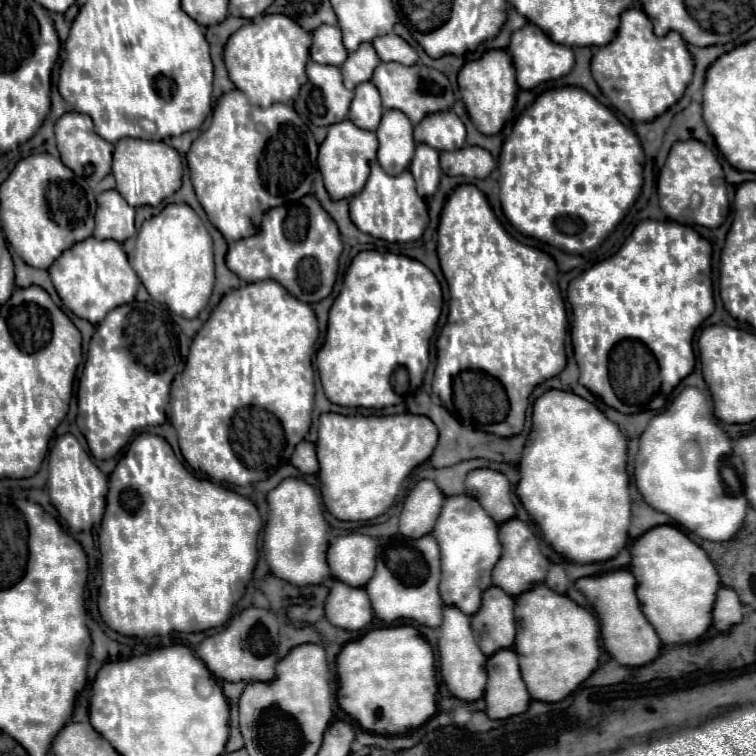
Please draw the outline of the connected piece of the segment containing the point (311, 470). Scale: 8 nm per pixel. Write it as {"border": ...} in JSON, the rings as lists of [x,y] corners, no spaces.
{"border":[[[307,440],[297,444],[297,448],[291,456],[291,464],[303,474],[317,474],[319,462],[317,462],[317,456],[315,456],[315,446]]]}

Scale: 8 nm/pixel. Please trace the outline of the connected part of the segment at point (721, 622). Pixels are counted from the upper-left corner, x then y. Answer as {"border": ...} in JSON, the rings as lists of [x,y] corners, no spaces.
{"border":[[[721,588],[719,598],[715,602],[715,622],[713,622],[713,626],[719,632],[729,632],[729,628],[739,624],[741,620],[743,620],[743,604],[739,602],[735,590]]]}

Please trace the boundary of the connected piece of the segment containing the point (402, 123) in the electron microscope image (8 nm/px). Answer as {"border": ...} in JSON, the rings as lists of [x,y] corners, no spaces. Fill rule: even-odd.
{"border":[[[387,110],[383,114],[383,122],[379,124],[377,138],[377,162],[383,166],[383,170],[387,170],[391,176],[407,170],[415,152],[413,126],[409,118],[399,110]]]}

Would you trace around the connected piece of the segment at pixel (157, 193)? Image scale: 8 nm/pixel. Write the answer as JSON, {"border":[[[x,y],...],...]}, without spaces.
{"border":[[[123,138],[113,150],[113,176],[117,180],[117,190],[131,206],[159,206],[165,198],[181,188],[181,158],[175,148],[165,142],[149,142],[137,138]]]}

